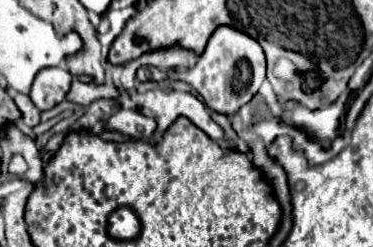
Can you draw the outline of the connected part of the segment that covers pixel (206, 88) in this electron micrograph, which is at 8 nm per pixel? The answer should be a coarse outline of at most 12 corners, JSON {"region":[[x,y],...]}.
{"region":[[218,26],[182,80],[222,114],[252,100],[266,58]]}

